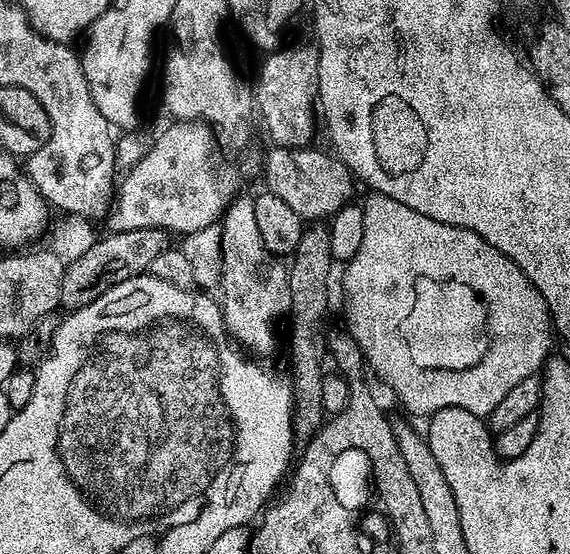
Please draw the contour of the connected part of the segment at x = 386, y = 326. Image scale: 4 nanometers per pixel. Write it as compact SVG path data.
M375 192L367 195L369 198L362 202L364 208L364 231L362 245L358 252L343 267L344 270L344 318L346 329L354 336L358 348L364 353L365 363L381 378L388 382L390 389L396 393L396 398L412 414L417 414L421 420L436 414L442 408L453 406L462 408L466 412L474 412L474 416L487 419L498 406L499 401L519 384L541 373L542 367L548 361L552 350L552 338L554 339L554 327L552 317L548 314L546 300L542 300L542 292L530 284L530 280L498 248L494 248L482 236L470 232L466 228L458 228L450 224L442 224L438 220L430 220L430 216L422 216L422 212L414 212L414 208L406 208L406 204L398 204L398 200L390 200L390 196Z

